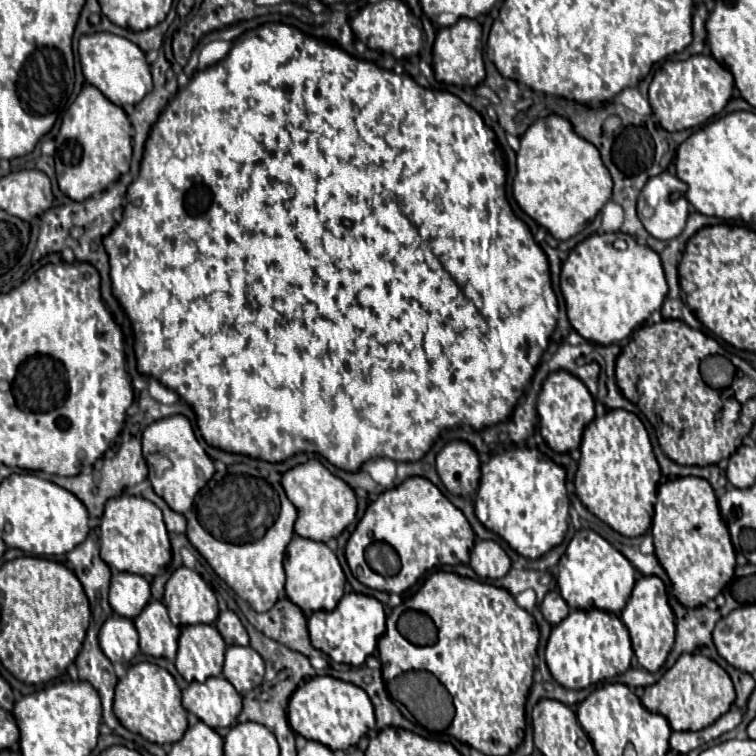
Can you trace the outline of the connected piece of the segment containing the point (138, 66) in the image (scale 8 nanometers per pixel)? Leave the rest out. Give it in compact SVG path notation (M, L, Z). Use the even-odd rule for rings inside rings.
M96 32L90 36L82 36L78 42L78 54L86 82L96 86L116 106L138 104L152 90L150 66L144 58L144 52L122 36L110 32Z

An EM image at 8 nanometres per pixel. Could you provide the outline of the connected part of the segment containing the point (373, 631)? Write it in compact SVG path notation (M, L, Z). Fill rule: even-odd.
M356 592L346 594L334 612L314 612L308 620L312 646L328 654L334 662L350 666L360 666L370 654L374 654L384 630L386 630L384 606L376 598Z

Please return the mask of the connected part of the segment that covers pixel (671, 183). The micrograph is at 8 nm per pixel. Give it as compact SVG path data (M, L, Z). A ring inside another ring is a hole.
M662 172L646 182L646 186L638 196L638 218L650 236L658 240L672 240L684 230L688 219L688 206L690 206L686 202L684 192L686 192L686 184L668 172Z

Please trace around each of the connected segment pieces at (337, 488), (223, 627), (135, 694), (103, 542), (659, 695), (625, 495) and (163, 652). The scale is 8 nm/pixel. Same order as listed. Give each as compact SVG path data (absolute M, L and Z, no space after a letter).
M316 458L288 470L282 476L282 486L286 490L286 496L298 510L294 532L302 538L328 542L330 538L340 536L356 518L356 496L352 488L344 480L328 472Z
M224 610L220 612L218 620L216 620L216 628L218 632L222 634L224 642L228 646L248 646L248 634L246 634L246 628L242 626L240 618L232 612L232 610Z
M150 662L132 666L128 674L122 680L118 680L116 696L114 696L114 714L126 730L140 734L148 742L160 746L166 742L168 744L178 742L188 728L186 710L180 702L180 688L176 680L168 670Z
M118 496L108 500L100 522L100 556L110 568L120 572L140 576L162 574L172 560L172 550L160 508L142 496Z
M700 652L682 654L656 684L644 690L642 696L642 704L650 712L662 714L670 722L670 728L676 732L696 732L714 724L732 708L734 700L736 692L726 670Z
M608 410L586 426L580 452L574 484L582 504L622 536L646 534L654 516L660 466L640 418L626 410Z
M150 600L146 610L134 620L140 634L140 650L154 658L174 660L178 650L180 628L176 628L166 612L166 606L158 600Z

